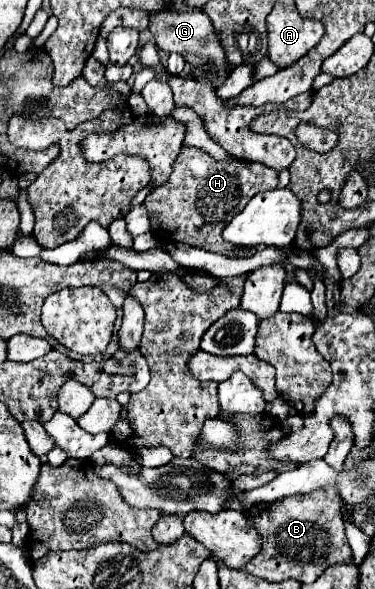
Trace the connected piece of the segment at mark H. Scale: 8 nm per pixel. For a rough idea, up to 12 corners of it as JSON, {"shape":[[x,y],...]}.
{"shape":[[183,147],[153,237],[233,257],[225,225],[277,171]]}

